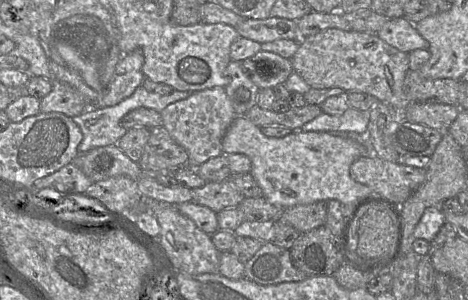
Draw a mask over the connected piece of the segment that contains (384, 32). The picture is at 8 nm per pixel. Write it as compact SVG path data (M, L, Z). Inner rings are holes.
M404 16L390 18L377 35L387 44L405 53L417 49L428 49L428 42L419 34L414 24Z

